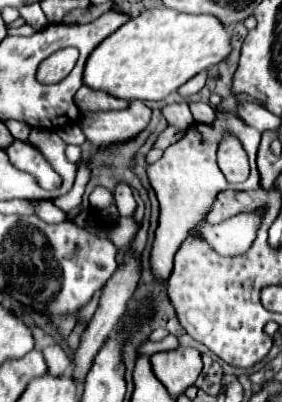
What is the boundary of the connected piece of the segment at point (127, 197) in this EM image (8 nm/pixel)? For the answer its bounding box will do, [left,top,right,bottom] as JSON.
[114,185,136,217]

